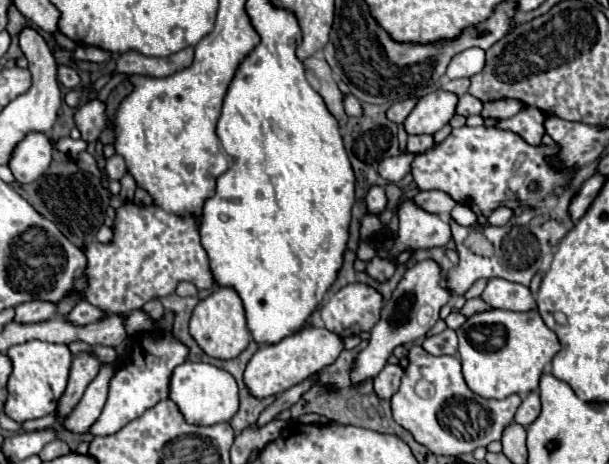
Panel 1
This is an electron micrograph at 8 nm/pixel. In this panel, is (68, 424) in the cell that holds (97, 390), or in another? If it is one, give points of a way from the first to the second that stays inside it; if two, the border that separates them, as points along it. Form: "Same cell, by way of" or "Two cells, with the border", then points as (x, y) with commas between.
Same cell, by way of (89, 411)

